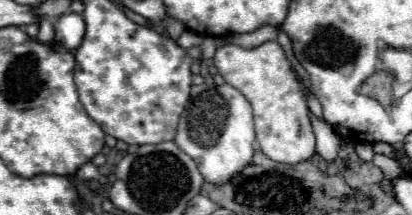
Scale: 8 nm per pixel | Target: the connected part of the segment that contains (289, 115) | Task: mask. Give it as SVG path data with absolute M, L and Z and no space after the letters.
M267 41L253 49L243 49L239 45L227 43L215 51L213 65L217 67L223 81L235 87L249 101L253 109L259 149L263 151L265 157L287 165L297 165L313 159L317 151L315 133L309 119L307 91L303 89L299 73L293 69L277 41Z

